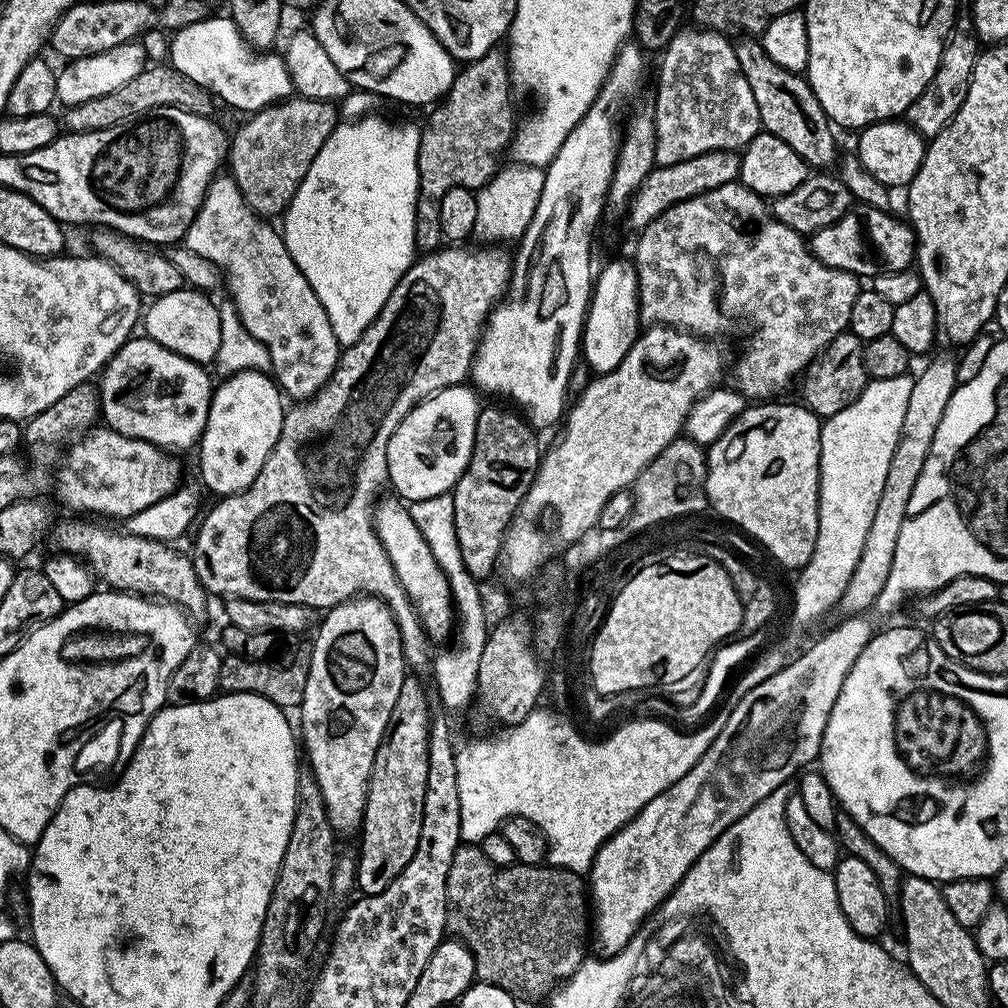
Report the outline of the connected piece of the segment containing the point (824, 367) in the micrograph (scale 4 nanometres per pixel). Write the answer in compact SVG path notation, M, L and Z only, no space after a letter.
M846 330L838 334L838 338L834 338L827 348L812 359L799 381L805 408L809 408L816 416L827 418L838 414L838 410L846 410L846 406L850 406L854 398L862 394L869 381L866 366L862 362L864 345L865 341L859 340L853 332Z

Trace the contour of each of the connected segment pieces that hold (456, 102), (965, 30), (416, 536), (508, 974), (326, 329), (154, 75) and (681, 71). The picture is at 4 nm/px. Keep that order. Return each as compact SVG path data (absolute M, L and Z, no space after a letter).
M500 50L487 52L482 58L465 63L452 80L450 90L431 109L424 129L419 129L418 139L418 198L416 199L416 246L425 253L435 252L441 247L442 237L438 222L438 206L446 190L487 184L496 175L498 163L496 155L512 143L518 127L518 115L512 109L514 85L510 79L510 69L505 53Z
M968 14L957 15L952 33L942 50L942 58L938 62L938 70L934 78L922 90L922 94L908 107L907 123L911 124L921 136L931 138L938 135L958 114L962 102L966 102L966 90L970 90L970 82L974 74L974 66L982 51L982 41L972 27L972 18Z
M392 494L386 496L377 499L372 510L372 525L376 536L390 558L390 566L394 566L396 580L402 590L406 590L412 608L418 614L424 631L428 633L429 641L444 640L454 632L454 601L446 574L442 566L434 562L434 554L430 554L430 546L426 546L422 532L418 526L414 526L414 518L405 501Z
M461 843L460 849L454 854L454 862L450 862L450 874L446 878L446 894L448 895L448 926L447 931L455 939L462 941L472 952L474 966L476 967L476 980L481 984L493 984L506 994L516 997L517 1001L540 1000L551 997L557 988L563 985L565 980L573 976L584 965L586 953L584 953L584 935L590 932L590 900L586 895L586 884L582 881L581 873L571 872L565 868L555 866L541 866L538 864L515 863L509 868L499 868L486 858L486 854L475 844Z
M220 174L217 175L216 179L212 181L212 184L206 190L202 206L198 210L198 214L194 220L190 222L188 233L184 235L182 244L195 252L195 254L201 255L202 258L206 258L207 262L212 263L214 267L219 269L222 273L223 283L228 283L228 292L232 295L229 296L230 303L236 308L238 318L242 324L246 326L246 330L250 330L250 334L254 334L254 338L258 338L258 342L262 342L262 346L266 346L266 350L270 354L270 362L272 363L270 372L281 393L283 393L285 397L296 396L292 398L303 402L315 396L318 390L322 390L322 386L326 386L326 382L334 374L336 365L340 363L342 345L338 342L338 338L334 338L334 330L330 326L330 318L326 318L326 310L322 306L322 302L318 302L318 294L314 294L314 286L310 286L310 282L306 282L306 274L302 274L302 270L298 270L294 258L290 258L290 250L286 250L286 242L284 241L283 235L281 235L277 229L275 232L268 224L271 223L269 223L265 217L259 216L259 214L246 202L242 190L238 190L235 178L233 178L231 174Z
M148 66L124 86L113 93L104 94L98 98L83 100L80 104L69 107L62 116L62 124L68 132L93 132L109 128L115 124L127 124L129 120L137 120L154 108L177 108L190 114L211 117L214 97L198 82L186 78L177 68L171 66Z
M681 27L679 32L674 34L674 38L663 50L660 60L660 77L656 80L656 108L654 107L654 119L656 121L656 162L657 165L678 164L686 162L688 158L698 158L700 154L707 152L736 152L742 150L751 140L762 131L760 127L760 115L758 114L758 102L754 102L754 94L750 90L750 82L742 74L738 66L736 49L733 41L727 40L724 34L716 30L701 30L699 27Z

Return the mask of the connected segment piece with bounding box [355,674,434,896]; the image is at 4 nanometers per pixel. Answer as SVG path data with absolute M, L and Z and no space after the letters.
M405 675L402 690L398 690L398 702L394 702L394 710L390 714L390 722L384 731L382 742L378 746L378 754L374 754L374 766L368 783L368 797L364 807L364 822L358 829L360 836L360 856L356 861L355 887L365 896L382 894L402 870L414 858L414 850L418 850L418 838L422 834L422 806L426 798L426 769L428 767L428 751L430 750L430 726L433 709L428 709L428 692L419 680L419 675Z

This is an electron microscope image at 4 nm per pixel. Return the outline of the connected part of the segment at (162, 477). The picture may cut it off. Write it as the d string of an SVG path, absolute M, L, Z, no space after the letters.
M97 426L63 453L56 472L56 496L66 507L80 512L127 518L181 487L180 464L176 460L173 453L155 444Z

